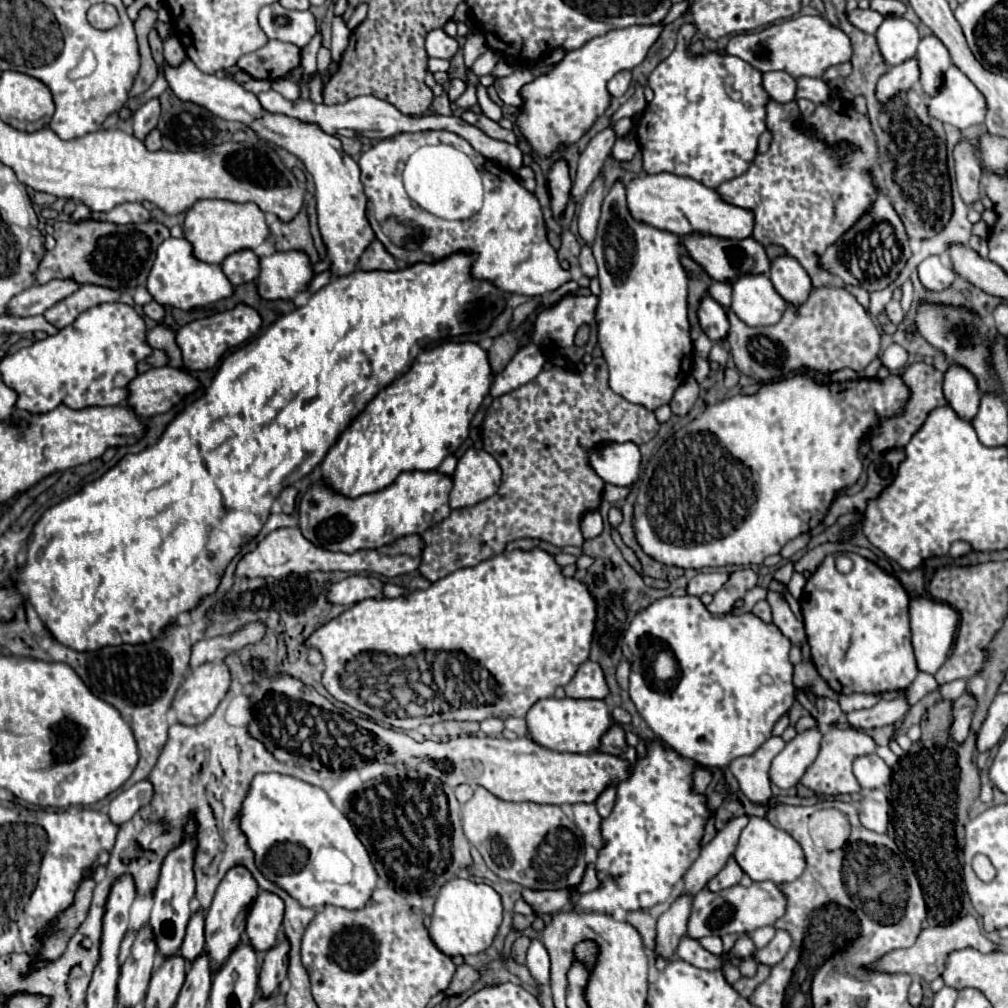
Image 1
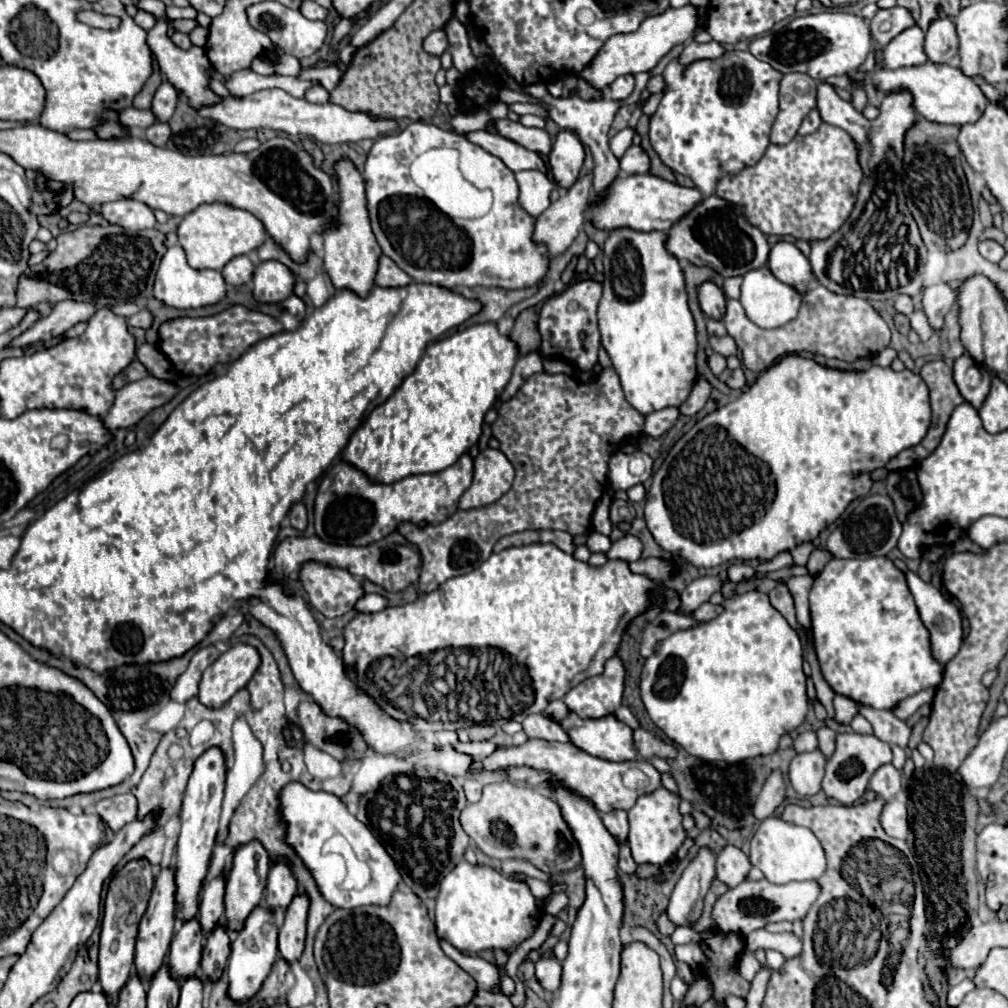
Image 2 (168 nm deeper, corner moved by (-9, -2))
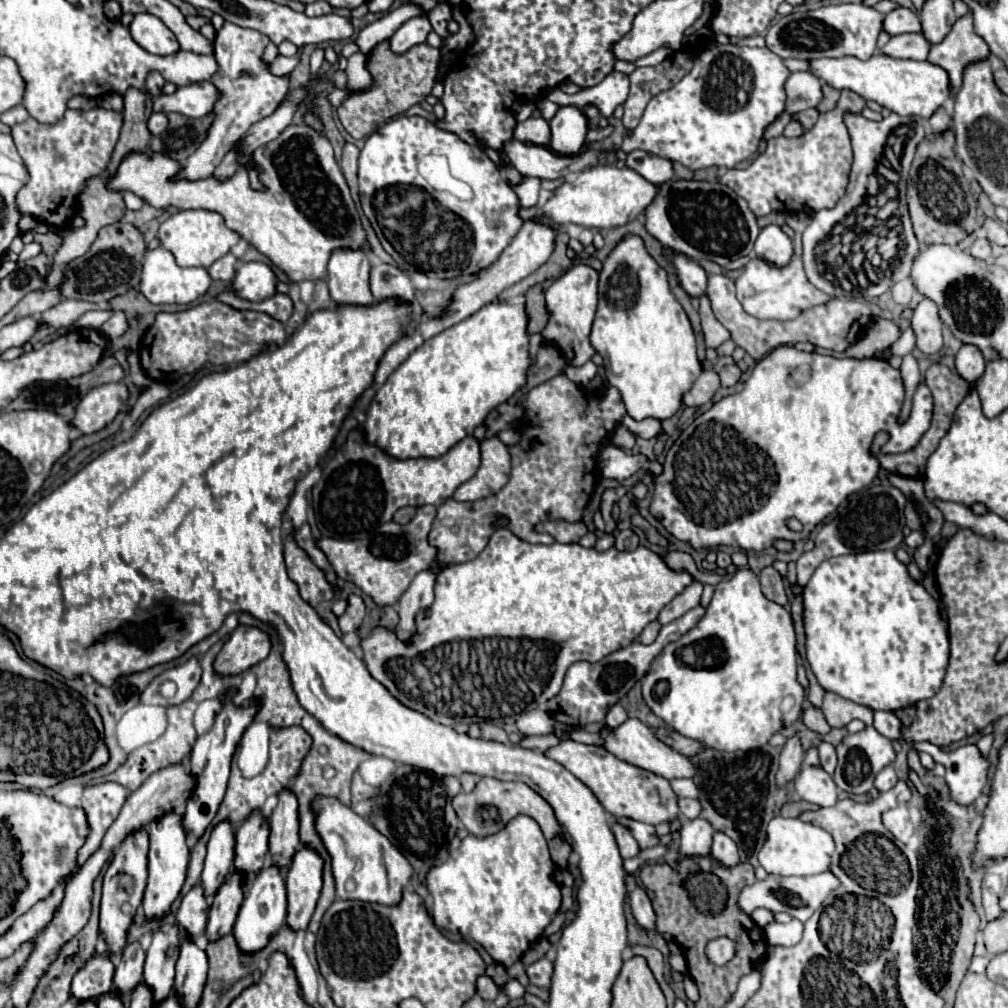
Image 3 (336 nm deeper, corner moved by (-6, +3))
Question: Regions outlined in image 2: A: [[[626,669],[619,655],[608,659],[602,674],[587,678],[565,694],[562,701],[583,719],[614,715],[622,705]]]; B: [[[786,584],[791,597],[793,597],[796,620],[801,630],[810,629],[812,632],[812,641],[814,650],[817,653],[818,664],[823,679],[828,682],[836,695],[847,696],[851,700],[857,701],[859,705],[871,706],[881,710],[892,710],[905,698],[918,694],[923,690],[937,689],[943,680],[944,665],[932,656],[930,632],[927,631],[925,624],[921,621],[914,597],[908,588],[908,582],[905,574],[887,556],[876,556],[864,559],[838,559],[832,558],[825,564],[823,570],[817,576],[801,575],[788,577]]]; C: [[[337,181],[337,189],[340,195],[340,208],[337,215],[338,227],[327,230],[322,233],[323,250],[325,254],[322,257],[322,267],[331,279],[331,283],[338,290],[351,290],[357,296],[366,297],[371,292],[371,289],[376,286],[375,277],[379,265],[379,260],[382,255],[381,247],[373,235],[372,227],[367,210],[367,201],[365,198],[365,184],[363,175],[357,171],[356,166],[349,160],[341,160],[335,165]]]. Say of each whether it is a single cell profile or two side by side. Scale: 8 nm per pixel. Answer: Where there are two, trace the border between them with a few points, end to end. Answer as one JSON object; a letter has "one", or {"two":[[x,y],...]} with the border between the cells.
{"A":"one","B":{"two":[[814,577],[807,597],[810,628]]},"C":"one"}

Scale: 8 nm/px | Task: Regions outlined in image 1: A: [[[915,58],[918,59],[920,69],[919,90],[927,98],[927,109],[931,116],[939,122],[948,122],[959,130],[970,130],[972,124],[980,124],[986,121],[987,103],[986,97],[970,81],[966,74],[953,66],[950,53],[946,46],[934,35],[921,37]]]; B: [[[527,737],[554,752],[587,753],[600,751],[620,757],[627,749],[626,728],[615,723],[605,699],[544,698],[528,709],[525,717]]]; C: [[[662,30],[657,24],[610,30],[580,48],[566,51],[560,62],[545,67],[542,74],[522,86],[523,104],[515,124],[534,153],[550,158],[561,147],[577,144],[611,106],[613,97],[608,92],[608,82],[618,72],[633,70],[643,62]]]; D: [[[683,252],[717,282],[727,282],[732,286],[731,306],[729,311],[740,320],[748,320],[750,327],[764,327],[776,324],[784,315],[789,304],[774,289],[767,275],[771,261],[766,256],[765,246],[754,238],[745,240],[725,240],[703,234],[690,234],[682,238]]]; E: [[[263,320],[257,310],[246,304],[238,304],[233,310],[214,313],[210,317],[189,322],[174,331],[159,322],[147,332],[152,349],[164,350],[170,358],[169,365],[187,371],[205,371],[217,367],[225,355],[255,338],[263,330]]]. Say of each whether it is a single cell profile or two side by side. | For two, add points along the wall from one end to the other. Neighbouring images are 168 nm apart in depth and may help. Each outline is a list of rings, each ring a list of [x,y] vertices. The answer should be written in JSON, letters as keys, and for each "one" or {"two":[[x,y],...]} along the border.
{"A":{"two":[[952,66],[942,75],[941,85],[937,93],[927,98]]},"B":{"two":[[613,721],[599,740],[599,750]]},"C":"one","D":{"two":[[766,275],[764,273],[740,275],[731,285]]},"E":{"two":[[177,331],[175,333],[175,341],[180,350],[183,366]]}}

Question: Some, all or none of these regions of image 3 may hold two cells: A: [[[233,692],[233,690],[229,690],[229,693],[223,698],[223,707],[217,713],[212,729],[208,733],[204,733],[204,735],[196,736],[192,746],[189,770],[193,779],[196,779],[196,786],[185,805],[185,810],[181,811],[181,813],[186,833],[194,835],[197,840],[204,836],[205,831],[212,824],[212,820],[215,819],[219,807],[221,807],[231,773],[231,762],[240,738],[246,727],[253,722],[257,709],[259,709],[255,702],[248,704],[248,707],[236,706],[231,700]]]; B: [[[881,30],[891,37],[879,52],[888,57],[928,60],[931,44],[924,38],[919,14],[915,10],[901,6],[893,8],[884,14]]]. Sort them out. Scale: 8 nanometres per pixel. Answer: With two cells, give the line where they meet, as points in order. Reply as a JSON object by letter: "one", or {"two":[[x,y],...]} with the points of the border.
{"A":"one","B":{"two":[[921,32],[902,32],[891,36]]}}

